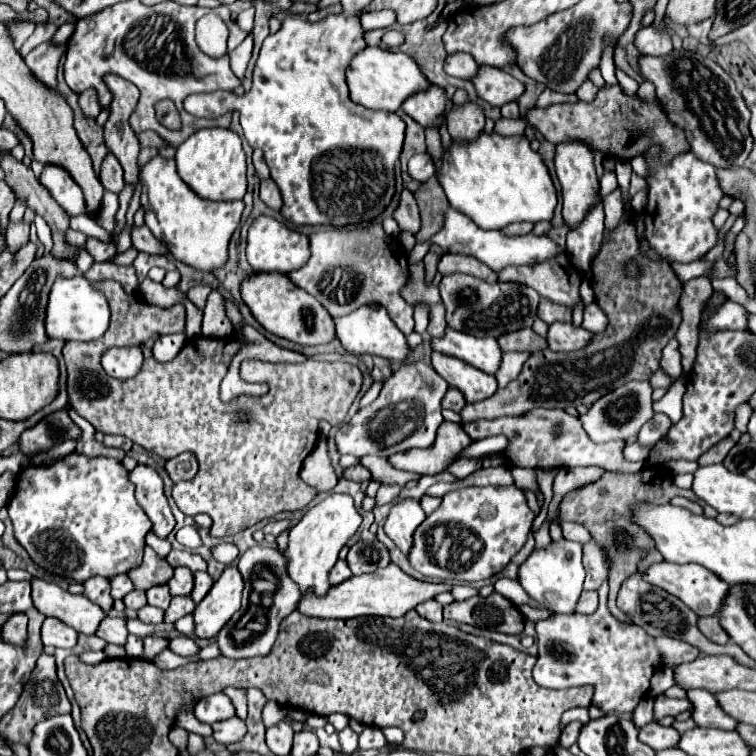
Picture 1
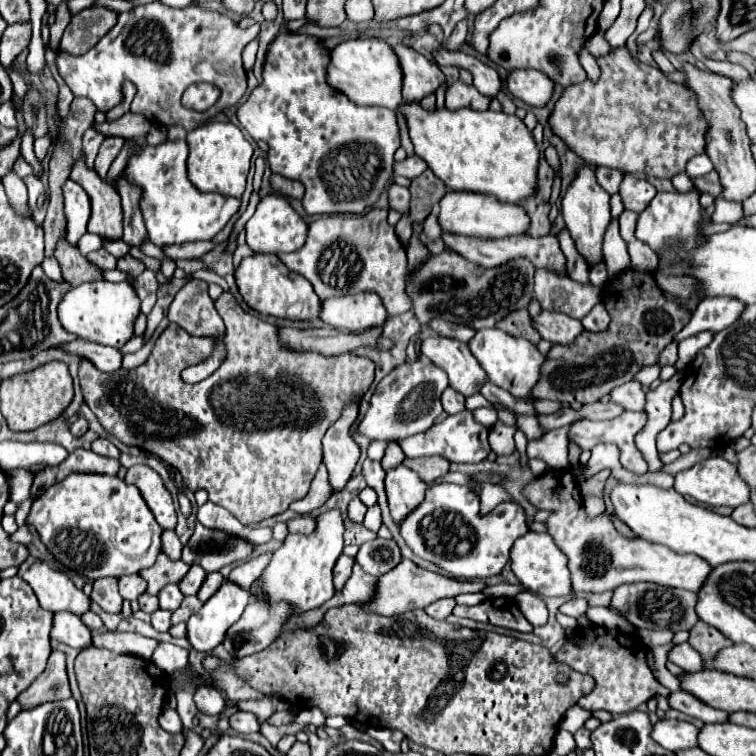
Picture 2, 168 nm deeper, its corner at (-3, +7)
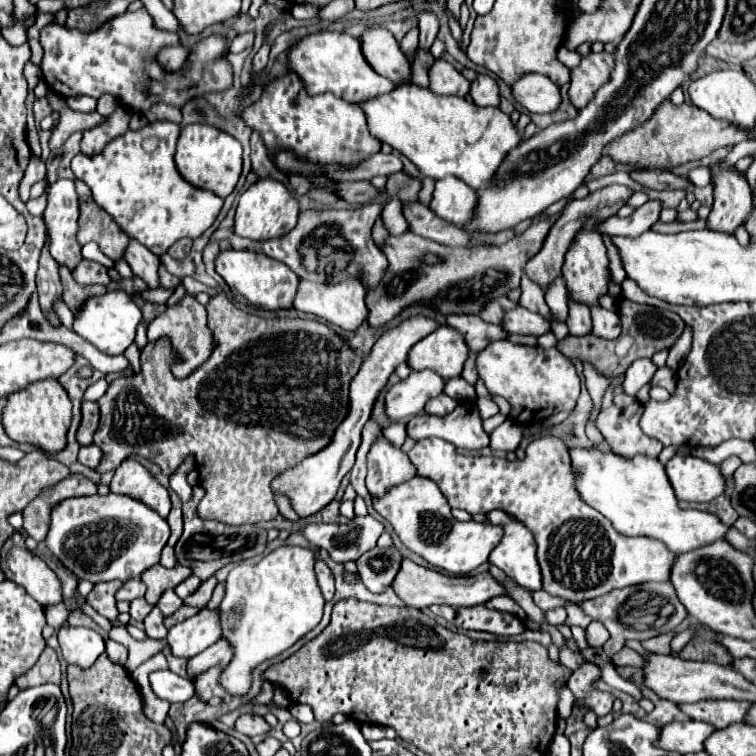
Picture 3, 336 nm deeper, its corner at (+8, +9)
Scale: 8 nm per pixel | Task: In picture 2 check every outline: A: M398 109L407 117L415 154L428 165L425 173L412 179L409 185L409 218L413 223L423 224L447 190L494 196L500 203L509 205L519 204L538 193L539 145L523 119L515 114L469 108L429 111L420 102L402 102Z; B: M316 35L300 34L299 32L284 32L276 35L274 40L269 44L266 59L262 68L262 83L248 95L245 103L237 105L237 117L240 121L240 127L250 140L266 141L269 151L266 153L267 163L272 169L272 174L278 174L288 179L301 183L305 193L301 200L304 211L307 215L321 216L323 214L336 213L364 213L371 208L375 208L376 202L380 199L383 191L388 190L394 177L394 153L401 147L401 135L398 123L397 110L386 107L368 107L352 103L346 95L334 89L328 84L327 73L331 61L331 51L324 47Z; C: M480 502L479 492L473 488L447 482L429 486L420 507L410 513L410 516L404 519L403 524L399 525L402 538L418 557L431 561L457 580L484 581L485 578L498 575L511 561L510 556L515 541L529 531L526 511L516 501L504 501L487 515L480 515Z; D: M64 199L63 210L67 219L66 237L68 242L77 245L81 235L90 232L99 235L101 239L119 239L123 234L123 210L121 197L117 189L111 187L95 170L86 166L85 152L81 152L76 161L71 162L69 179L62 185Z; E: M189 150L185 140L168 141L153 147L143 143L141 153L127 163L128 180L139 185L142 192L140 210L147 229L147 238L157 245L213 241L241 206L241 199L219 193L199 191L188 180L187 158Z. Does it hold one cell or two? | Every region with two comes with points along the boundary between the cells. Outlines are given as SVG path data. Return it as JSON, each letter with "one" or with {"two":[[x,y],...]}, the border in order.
{"A":{"two":[[428,168],[443,182],[447,189]]},"B":"one","C":"one","D":{"two":[[69,178],[83,189],[90,202],[90,213],[86,223],[87,231]]},"E":"one"}

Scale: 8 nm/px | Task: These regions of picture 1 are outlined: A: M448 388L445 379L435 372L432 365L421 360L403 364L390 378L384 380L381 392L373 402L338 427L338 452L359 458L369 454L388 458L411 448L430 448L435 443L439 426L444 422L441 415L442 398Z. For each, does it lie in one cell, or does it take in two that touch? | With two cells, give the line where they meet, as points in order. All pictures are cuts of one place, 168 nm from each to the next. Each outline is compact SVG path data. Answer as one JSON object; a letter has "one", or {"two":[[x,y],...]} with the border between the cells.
{"A":"one"}

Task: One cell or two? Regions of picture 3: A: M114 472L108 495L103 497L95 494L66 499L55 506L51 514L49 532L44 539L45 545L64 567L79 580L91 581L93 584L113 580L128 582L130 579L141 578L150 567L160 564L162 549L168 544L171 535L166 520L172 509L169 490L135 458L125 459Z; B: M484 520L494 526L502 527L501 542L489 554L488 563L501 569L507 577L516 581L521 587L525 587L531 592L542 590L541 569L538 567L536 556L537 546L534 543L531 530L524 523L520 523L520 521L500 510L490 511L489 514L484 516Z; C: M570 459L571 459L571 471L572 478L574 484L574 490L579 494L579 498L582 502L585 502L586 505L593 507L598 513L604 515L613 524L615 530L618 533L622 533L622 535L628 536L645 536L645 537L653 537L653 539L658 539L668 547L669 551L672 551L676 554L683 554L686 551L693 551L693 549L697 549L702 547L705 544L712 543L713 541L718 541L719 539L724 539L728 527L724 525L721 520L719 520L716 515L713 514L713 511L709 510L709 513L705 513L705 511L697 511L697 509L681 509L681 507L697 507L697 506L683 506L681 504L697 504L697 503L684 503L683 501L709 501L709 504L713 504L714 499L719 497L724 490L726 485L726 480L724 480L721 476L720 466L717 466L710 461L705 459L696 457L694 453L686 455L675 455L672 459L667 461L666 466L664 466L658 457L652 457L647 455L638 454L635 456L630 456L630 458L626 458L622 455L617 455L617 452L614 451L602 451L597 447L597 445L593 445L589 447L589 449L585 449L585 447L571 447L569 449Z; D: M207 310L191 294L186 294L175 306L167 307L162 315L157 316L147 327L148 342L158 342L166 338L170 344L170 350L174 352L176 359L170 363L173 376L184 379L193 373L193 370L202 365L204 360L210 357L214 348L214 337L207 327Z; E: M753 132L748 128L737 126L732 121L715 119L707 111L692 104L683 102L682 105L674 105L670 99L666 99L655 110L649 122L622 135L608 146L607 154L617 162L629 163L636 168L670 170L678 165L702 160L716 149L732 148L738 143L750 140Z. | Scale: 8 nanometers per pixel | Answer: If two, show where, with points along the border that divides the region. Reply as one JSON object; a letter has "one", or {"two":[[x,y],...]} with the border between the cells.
{"A":{"two":[[110,492],[121,493],[135,498],[165,518]]},"B":"one","C":{"two":[[666,466],[666,477],[673,489],[674,497],[681,503]]},"D":"one","E":"one"}

